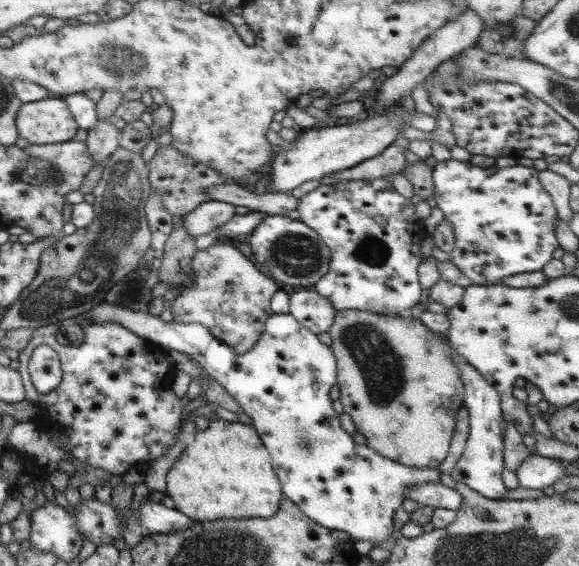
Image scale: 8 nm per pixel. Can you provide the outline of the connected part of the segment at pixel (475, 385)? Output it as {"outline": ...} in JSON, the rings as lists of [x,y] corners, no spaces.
{"outline":[[[435,332],[435,337],[441,340],[441,344],[445,344],[445,350],[449,352],[449,358],[453,360],[453,364],[459,372],[464,390],[462,407],[467,410],[469,416],[469,433],[465,440],[465,449],[463,449],[463,454],[450,472],[451,479],[455,482],[464,483],[487,499],[503,499],[505,492],[507,492],[507,488],[503,485],[501,479],[504,466],[502,455],[504,420],[502,419],[498,394],[493,386],[484,381],[481,373],[477,373],[477,369],[473,369],[463,359],[463,356],[451,347],[445,333]]]}

